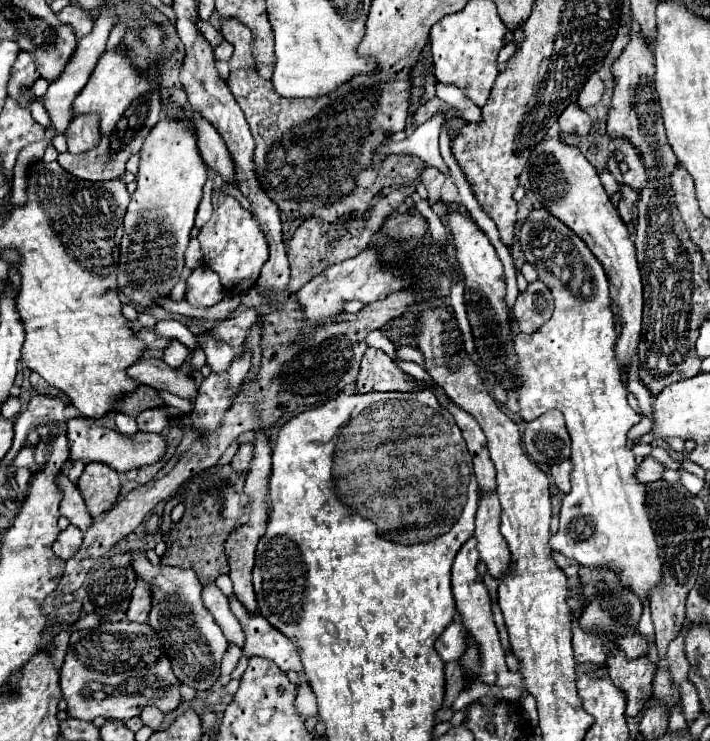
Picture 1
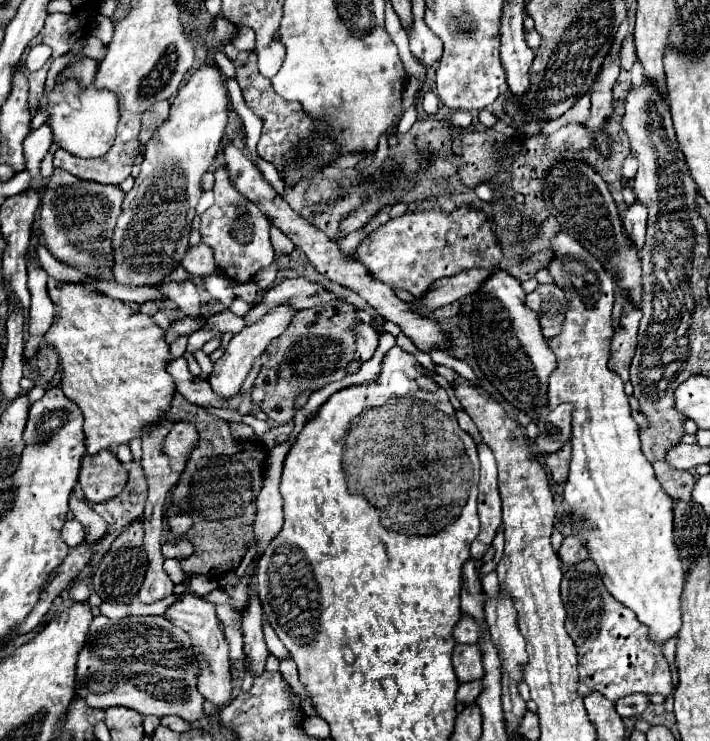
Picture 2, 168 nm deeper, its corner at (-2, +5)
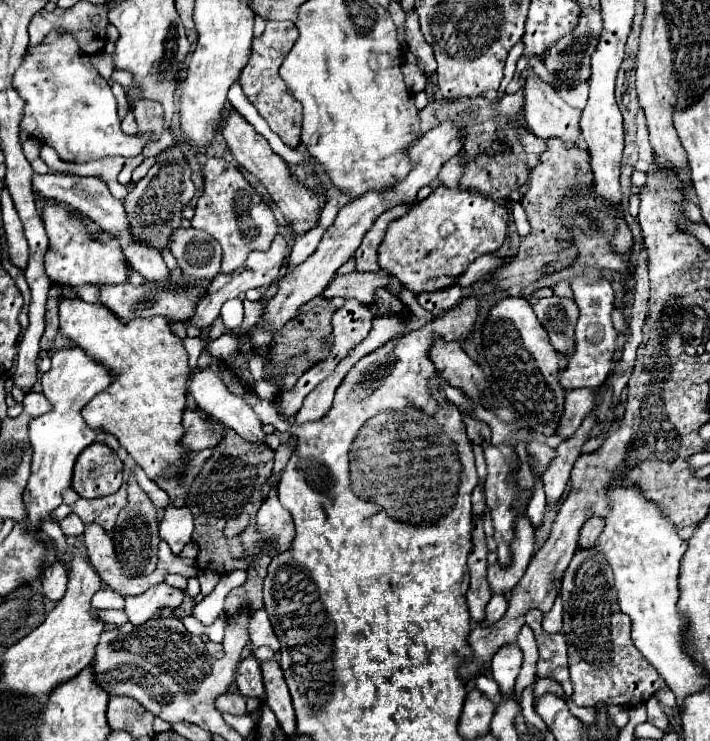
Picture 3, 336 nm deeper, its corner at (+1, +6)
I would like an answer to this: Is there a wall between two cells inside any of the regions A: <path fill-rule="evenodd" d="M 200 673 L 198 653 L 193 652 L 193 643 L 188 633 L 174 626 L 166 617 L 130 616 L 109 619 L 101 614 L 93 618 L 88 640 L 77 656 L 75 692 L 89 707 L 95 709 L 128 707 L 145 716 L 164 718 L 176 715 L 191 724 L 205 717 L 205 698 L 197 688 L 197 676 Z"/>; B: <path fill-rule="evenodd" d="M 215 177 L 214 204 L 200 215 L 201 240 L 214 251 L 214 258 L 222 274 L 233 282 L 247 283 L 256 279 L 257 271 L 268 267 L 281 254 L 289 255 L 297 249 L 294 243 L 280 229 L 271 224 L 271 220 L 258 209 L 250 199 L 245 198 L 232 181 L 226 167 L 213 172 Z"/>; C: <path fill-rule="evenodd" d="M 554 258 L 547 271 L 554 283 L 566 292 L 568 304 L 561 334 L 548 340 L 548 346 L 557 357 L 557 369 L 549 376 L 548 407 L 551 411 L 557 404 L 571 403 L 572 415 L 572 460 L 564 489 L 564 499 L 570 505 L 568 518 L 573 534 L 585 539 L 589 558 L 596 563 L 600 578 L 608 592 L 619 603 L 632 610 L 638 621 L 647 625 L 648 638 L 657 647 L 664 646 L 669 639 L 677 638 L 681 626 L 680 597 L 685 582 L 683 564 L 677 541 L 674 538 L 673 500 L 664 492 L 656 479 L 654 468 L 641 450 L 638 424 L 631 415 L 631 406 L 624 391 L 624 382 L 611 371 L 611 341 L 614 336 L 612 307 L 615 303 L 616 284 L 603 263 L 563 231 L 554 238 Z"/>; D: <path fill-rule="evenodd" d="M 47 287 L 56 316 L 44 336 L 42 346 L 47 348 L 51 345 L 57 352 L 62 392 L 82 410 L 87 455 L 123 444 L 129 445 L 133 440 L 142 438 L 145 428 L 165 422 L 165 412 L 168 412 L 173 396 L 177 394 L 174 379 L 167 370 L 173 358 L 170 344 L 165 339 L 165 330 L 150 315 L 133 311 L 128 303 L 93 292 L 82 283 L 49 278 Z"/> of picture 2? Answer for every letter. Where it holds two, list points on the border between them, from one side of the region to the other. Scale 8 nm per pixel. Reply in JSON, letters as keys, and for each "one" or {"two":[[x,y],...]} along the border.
{"A":"one","B":{"two":[[272,225],[269,228],[269,235],[276,256]]},"C":"one","D":"one"}

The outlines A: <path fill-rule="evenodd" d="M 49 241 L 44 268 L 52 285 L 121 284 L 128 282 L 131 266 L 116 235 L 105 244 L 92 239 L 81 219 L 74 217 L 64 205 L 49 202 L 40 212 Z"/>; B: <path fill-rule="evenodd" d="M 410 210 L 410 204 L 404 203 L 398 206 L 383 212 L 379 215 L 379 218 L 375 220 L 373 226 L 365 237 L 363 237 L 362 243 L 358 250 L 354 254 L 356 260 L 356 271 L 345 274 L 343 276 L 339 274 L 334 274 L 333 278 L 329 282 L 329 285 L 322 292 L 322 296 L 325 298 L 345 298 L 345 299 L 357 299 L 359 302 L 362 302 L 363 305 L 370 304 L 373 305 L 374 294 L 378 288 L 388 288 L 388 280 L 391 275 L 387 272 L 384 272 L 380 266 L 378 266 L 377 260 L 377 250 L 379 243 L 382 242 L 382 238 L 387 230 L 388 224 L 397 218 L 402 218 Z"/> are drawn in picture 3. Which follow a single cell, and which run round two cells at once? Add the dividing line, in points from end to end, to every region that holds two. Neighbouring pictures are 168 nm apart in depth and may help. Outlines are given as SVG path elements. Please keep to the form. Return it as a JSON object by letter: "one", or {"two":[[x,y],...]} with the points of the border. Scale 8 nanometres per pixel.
{"A":"one","B":{"two":[[382,269],[378,272],[356,271]]}}

